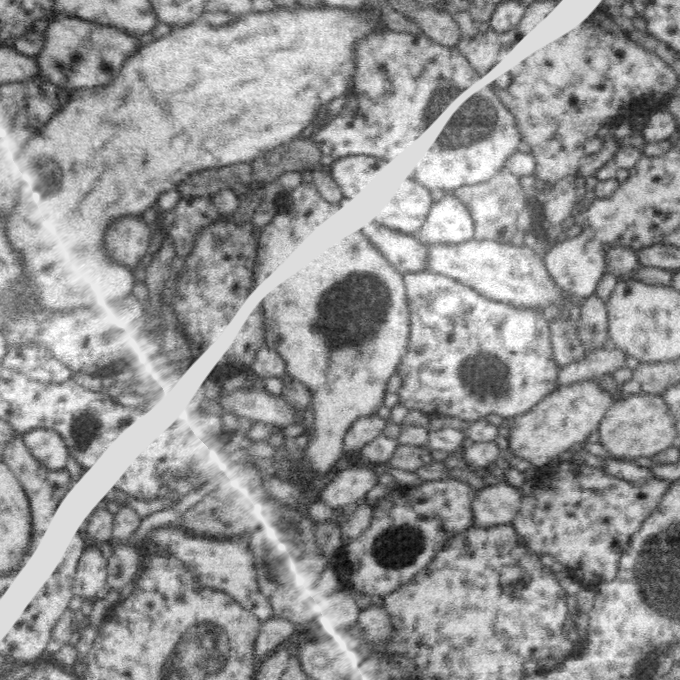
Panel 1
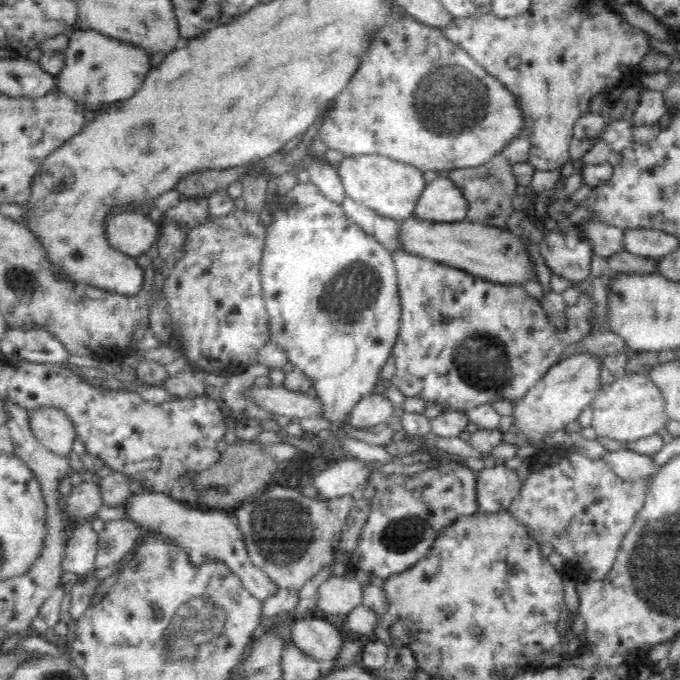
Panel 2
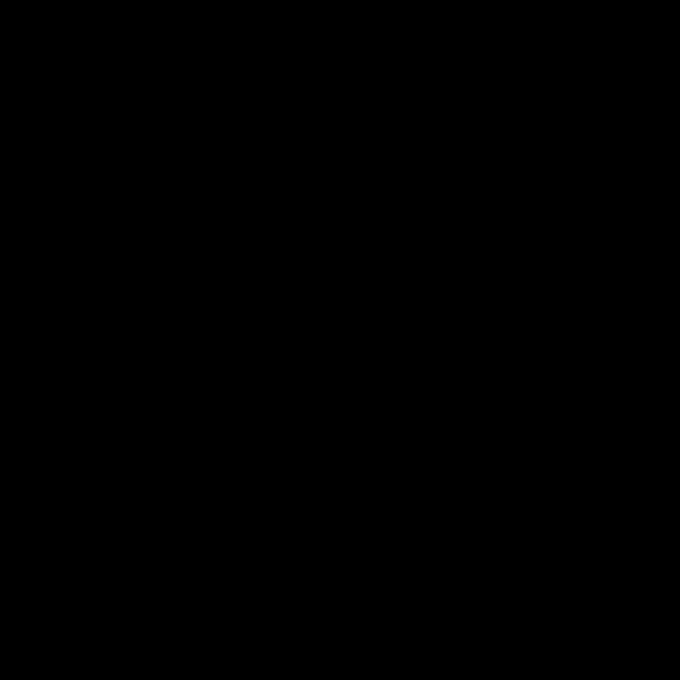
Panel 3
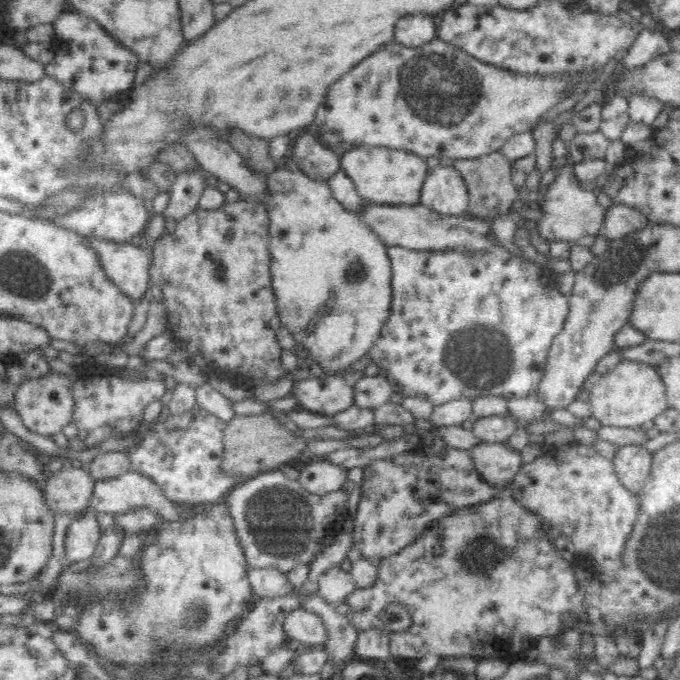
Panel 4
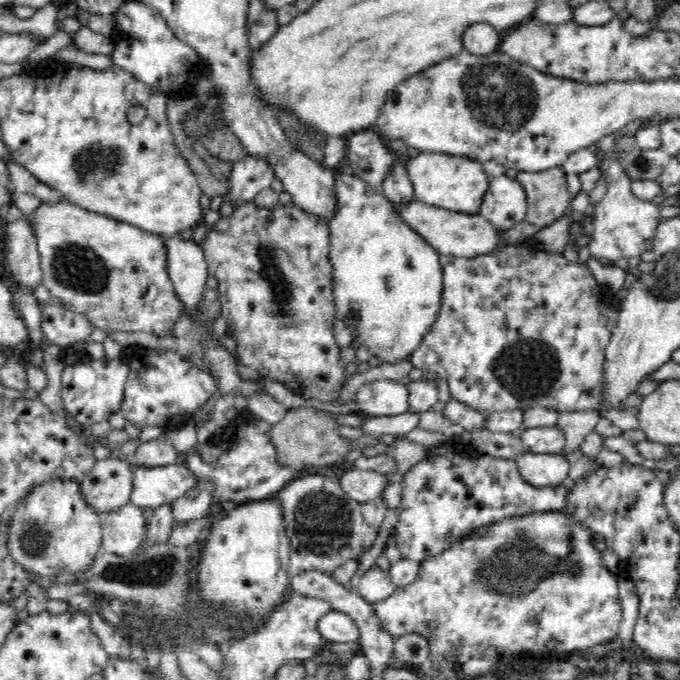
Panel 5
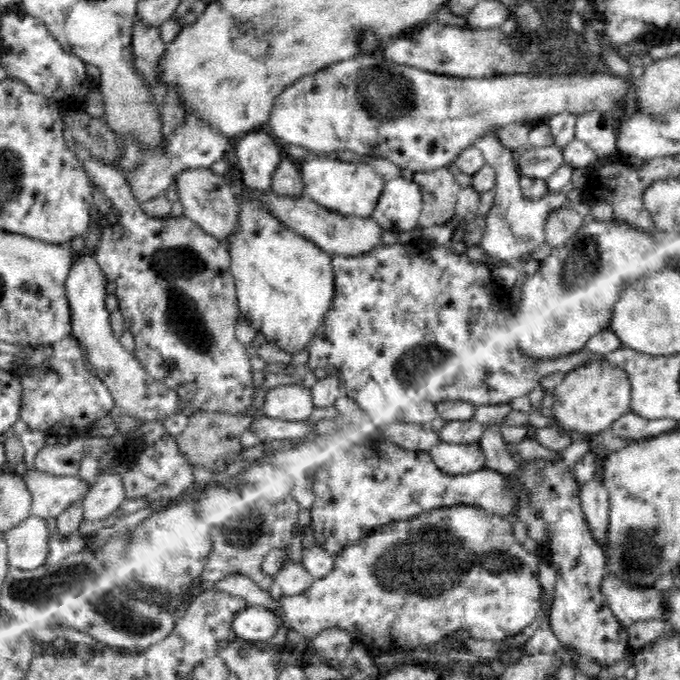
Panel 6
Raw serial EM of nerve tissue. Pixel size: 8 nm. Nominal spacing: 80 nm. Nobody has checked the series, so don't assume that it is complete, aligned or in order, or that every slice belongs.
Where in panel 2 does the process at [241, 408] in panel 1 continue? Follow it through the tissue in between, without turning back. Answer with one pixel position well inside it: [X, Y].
[282, 401]

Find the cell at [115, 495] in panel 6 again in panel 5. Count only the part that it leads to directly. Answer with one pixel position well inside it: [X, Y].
[190, 508]

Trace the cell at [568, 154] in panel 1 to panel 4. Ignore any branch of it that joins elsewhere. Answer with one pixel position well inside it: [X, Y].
[545, 41]

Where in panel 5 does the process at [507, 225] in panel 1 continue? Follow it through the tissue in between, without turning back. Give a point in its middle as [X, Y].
[548, 197]

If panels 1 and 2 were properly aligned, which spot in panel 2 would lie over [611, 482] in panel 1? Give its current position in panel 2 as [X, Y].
[601, 474]

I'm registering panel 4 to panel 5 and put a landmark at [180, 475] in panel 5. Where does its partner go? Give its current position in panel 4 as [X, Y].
[134, 475]

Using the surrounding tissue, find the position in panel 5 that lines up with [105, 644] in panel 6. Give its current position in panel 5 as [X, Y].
[185, 635]

